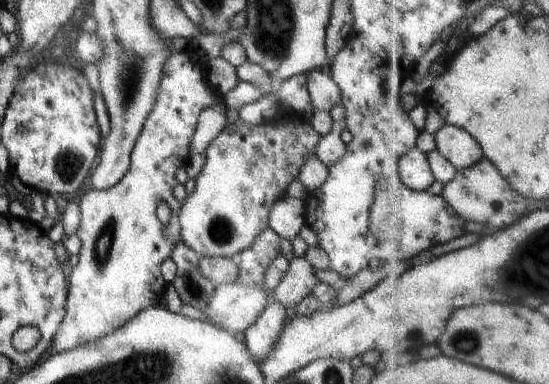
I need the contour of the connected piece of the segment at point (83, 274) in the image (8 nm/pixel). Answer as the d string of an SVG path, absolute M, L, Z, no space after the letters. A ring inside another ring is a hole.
M190 47L184 49L184 51L180 51L180 53L172 54L171 57L164 63L164 69L162 71L162 79L160 79L160 91L158 91L158 97L156 97L156 101L154 101L154 107L150 110L146 121L144 122L142 131L136 140L134 149L131 153L131 162L130 169L128 169L128 173L123 174L122 179L106 191L98 191L97 189L90 188L87 193L82 195L80 201L80 228L76 231L76 235L80 237L80 241L82 241L82 249L78 254L78 263L72 266L72 272L68 277L68 297L66 300L66 317L60 323L60 327L58 327L58 331L56 331L56 335L54 335L54 339L52 344L48 347L48 354L51 353L64 353L64 351L70 351L70 349L76 349L76 347L80 347L80 345L86 345L86 343L92 343L92 341L96 341L96 339L100 339L100 337L104 337L104 335L110 335L112 331L116 331L118 327L122 327L124 323L130 323L130 319L134 319L140 311L144 311L147 307L150 306L158 306L160 300L163 298L163 294L166 288L166 282L162 278L162 272L160 272L160 267L162 263L171 257L172 251L174 251L174 243L176 241L180 241L181 239L169 239L169 227L173 227L177 222L171 221L168 225L162 225L158 217L156 217L156 209L161 202L166 202L166 204L171 209L171 215L175 218L178 218L178 211L180 211L181 202L179 202L173 194L173 189L178 185L175 177L176 171L181 167L185 167L187 161L190 159L189 149L190 144L194 135L194 132L197 128L198 119L200 114L204 109L208 109L208 107L214 107L216 103L218 103L218 92L216 88L206 79L205 68L208 64L209 57L202 54L202 52L198 51L195 47Z

